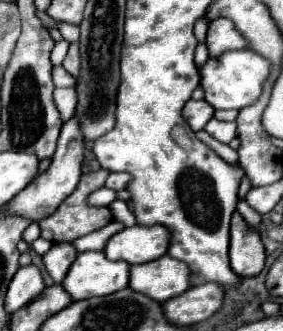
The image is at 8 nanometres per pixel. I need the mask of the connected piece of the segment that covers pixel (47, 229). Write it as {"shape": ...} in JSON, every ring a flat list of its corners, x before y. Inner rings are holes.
{"shape":[[100,167,98,171,83,173,80,178,80,183,78,183,78,187,76,187,76,191,74,191,70,197,66,197,66,199,58,205,58,209,56,209,52,215,48,215,48,217,44,217,44,219,38,221,38,225,40,225,40,229,42,229,42,239,46,239,46,241,50,241,50,243,64,243,64,241,72,243,74,239,84,237,84,235,88,235,88,233,92,233,92,231,102,229,104,225,108,225,108,223,112,221,110,209,108,209,108,207,94,207,94,205,88,205,88,203,86,203,86,199,88,199,88,195,90,195,92,191,96,191,96,189,100,189,100,187,104,186,108,175,110,175,110,171,106,171,106,169,102,169,102,167]]}

